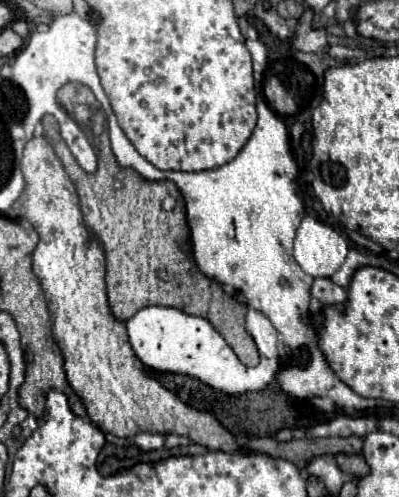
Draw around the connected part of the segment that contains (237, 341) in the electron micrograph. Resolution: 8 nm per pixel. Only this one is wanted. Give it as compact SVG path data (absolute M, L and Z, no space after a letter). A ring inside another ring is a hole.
M108 140L96 148L96 152L98 172L84 174L82 180L72 182L80 196L86 228L104 248L107 297L114 318L126 322L144 306L170 306L192 316L202 316L220 332L242 364L256 366L260 360L258 348L244 328L248 308L236 298L224 294L216 280L206 278L196 268L194 260L186 258L178 250L180 244L190 238L184 200L178 188L169 180L142 180L134 170L118 166ZM167 196L173 196L176 200L174 210L168 214L162 210L162 201Z

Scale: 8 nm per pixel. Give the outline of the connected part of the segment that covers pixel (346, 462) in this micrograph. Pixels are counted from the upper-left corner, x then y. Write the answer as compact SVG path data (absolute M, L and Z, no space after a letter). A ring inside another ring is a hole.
M338 454L336 456L336 464L342 472L350 474L350 476L356 476L356 478L362 478L370 472L370 468L364 464L364 470L362 470L362 462L364 458L362 456L346 456L346 454Z

